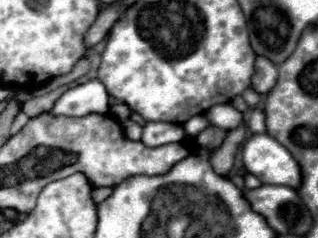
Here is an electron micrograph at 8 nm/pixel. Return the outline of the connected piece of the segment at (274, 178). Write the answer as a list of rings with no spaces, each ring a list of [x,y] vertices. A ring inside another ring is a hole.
[[[268,133],[252,135],[242,151],[244,167],[264,185],[286,185],[300,189],[302,173],[296,159]]]

